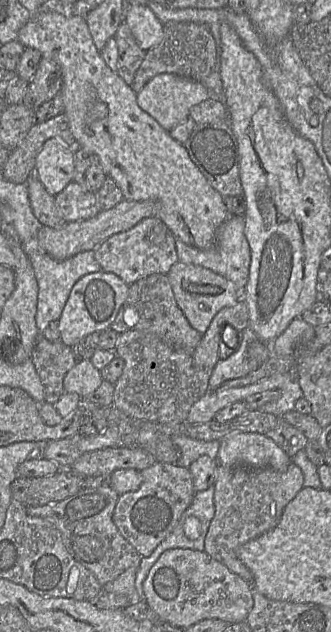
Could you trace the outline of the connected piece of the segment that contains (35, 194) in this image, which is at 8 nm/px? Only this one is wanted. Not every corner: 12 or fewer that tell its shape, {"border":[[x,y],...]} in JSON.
{"border":[[27,180],[32,212],[41,225],[60,228],[55,196],[40,180]]}

